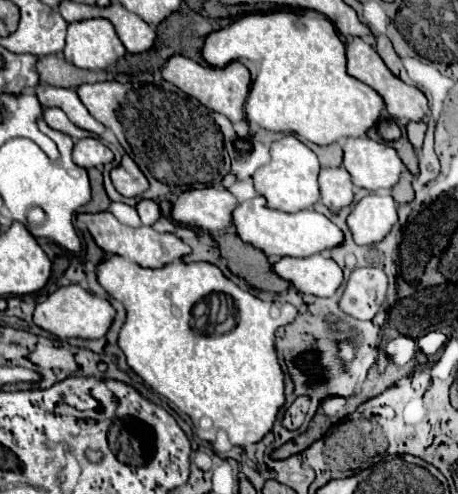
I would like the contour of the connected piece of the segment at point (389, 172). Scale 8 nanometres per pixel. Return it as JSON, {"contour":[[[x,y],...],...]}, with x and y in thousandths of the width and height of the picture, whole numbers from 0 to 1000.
{"contour":[[[760,279],[751,291],[751,340],[769,356],[773,377],[821,389],[830,381],[852,385],[869,368],[873,348],[882,344],[882,332],[869,320],[865,304],[852,300],[847,291],[830,291],[808,279]]]}

